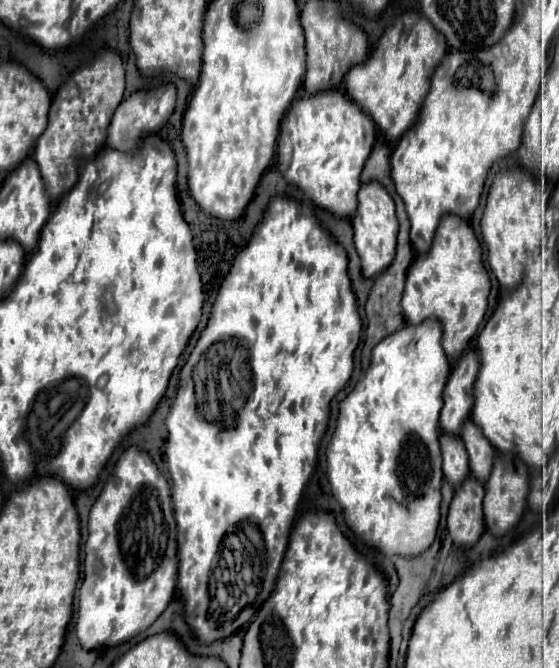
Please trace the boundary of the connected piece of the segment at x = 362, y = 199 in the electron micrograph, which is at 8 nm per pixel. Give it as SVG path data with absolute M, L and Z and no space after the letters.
M369 180L363 182L357 194L357 210L351 218L353 222L353 230L355 230L355 248L357 254L361 256L361 266L363 266L363 276L373 278L379 272L383 272L395 254L395 240L397 240L397 218L395 218L395 204L391 200L391 196L387 194L387 190L377 182L377 180Z

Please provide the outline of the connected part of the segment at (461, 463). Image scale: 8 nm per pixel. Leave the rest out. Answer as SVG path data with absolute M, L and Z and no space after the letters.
M441 432L439 442L441 442L441 454L443 454L443 474L453 486L459 486L469 474L465 444L461 442L459 436L447 434L447 432Z

